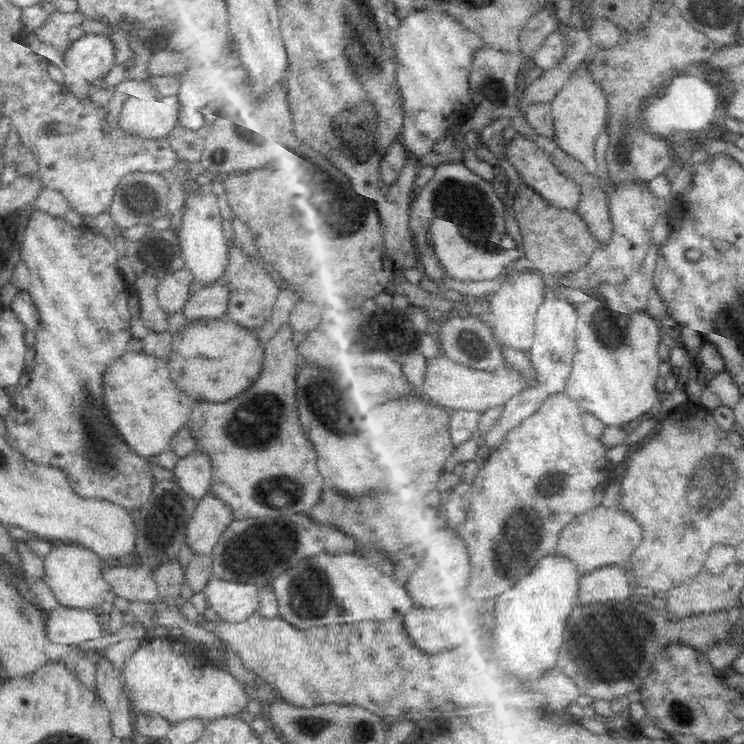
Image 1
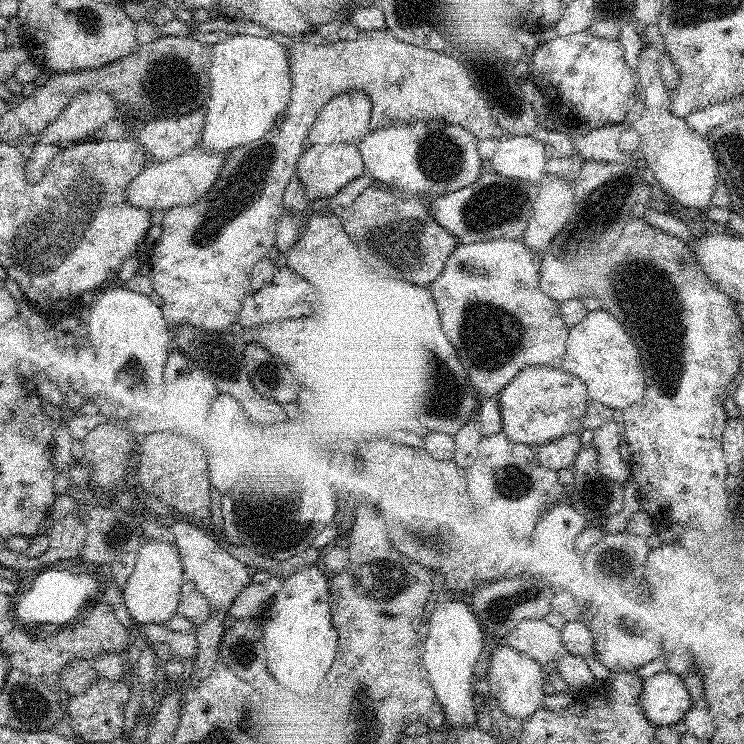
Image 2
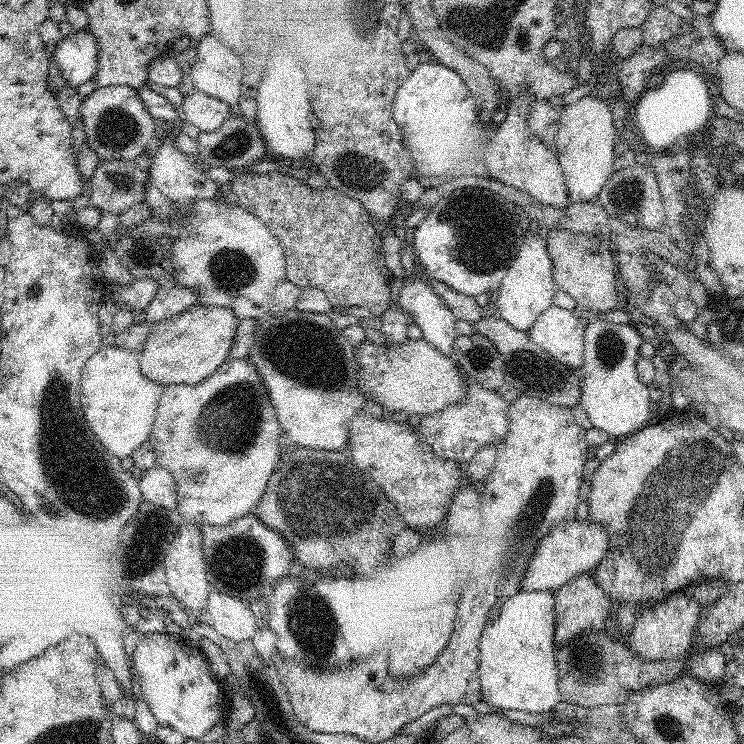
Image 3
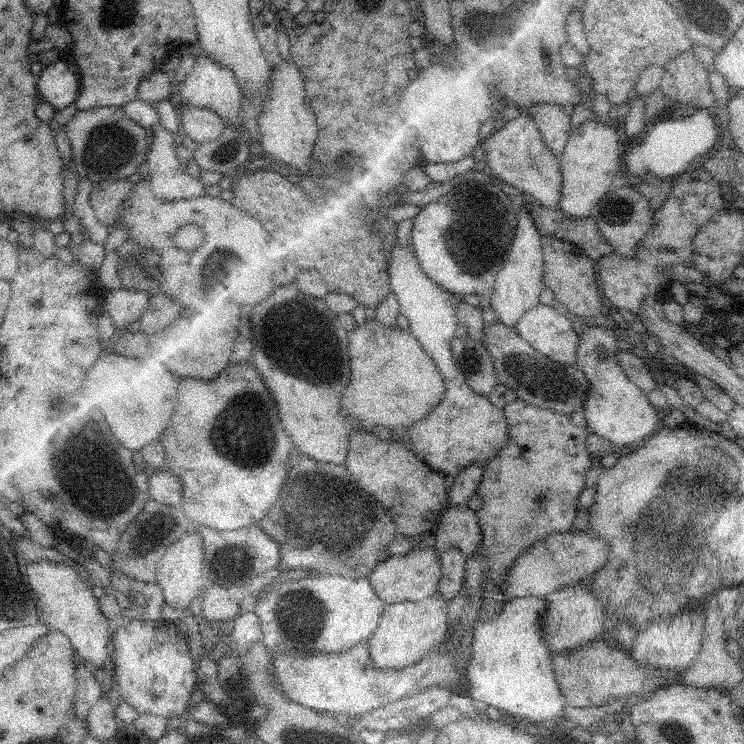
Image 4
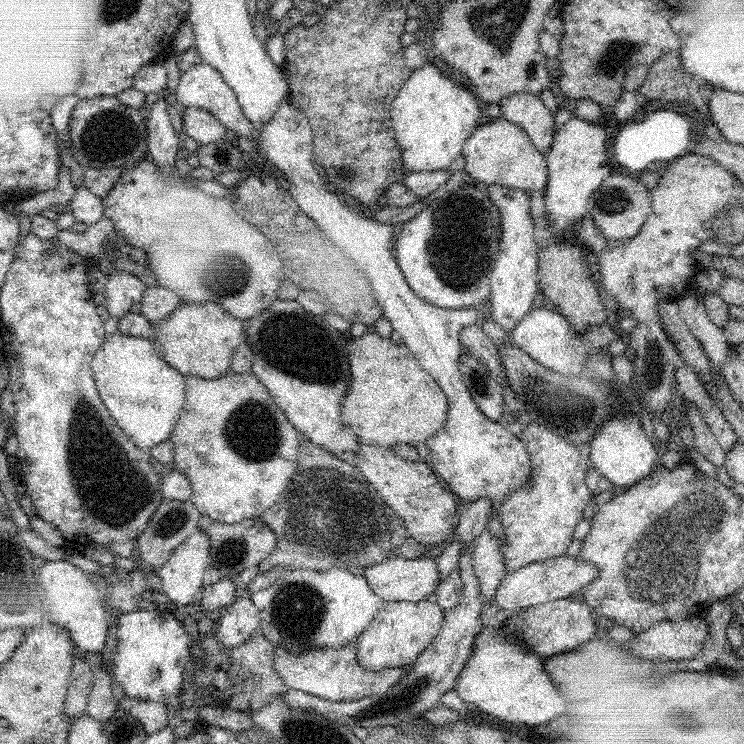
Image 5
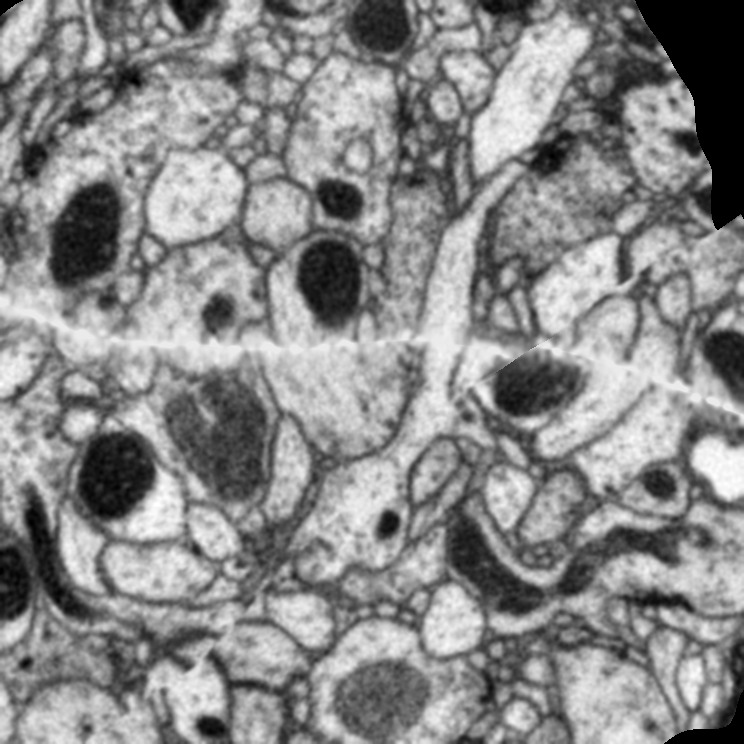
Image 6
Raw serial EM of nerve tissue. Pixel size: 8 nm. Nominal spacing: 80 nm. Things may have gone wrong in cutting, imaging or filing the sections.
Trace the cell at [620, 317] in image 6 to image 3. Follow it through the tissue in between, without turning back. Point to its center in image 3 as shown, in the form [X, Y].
[513, 156]

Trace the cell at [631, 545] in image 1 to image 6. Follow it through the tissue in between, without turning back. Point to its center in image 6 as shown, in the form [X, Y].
[308, 618]

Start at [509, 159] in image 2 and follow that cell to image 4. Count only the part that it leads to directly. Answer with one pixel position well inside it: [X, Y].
[218, 606]

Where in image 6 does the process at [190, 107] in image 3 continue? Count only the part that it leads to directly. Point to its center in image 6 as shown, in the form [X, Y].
[442, 101]

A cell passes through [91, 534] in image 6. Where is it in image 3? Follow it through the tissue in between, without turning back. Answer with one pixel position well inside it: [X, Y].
[537, 479]

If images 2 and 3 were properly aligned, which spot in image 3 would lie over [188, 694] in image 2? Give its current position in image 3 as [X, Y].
[541, 32]

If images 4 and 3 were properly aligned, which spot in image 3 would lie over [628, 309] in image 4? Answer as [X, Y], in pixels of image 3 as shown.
[645, 309]

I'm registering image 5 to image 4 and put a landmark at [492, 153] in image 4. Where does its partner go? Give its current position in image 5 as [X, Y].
[478, 155]

